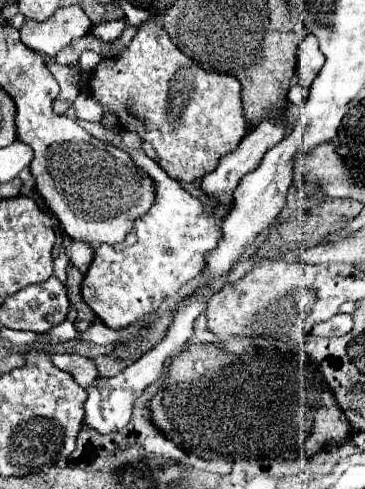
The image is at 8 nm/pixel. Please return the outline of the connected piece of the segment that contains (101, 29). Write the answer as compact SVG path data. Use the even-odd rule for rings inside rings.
M110 20L110 22L98 22L90 28L90 34L102 42L112 42L120 36L120 32L126 28L124 20Z

